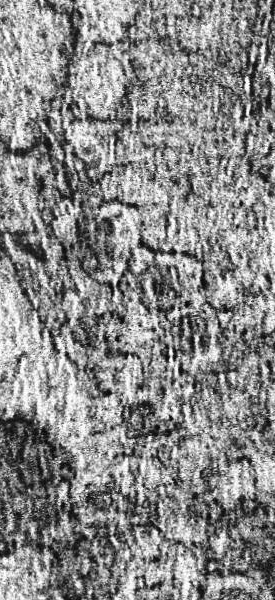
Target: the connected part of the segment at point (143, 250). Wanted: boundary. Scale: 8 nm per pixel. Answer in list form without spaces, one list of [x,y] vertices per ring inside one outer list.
[[[139,245],[133,253],[131,253],[131,259],[129,259],[129,267],[135,271],[143,271],[143,269],[147,269],[151,263],[153,263],[153,255],[155,255],[155,251],[153,249],[149,249],[149,247],[145,247],[145,245]]]

